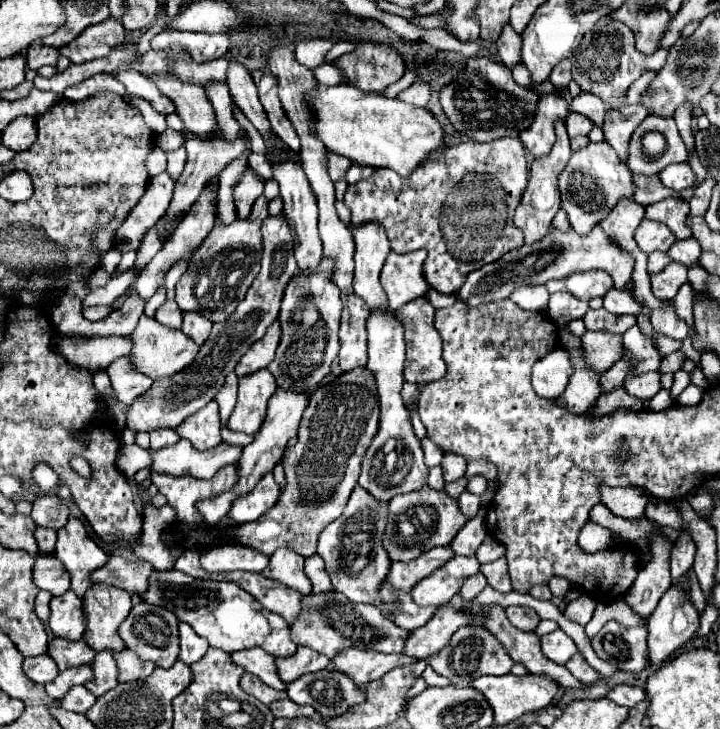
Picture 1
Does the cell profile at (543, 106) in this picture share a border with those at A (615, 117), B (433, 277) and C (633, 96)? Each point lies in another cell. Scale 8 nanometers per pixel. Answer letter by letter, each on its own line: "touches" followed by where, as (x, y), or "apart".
A: apart
B: touches (524, 147)
C: apart

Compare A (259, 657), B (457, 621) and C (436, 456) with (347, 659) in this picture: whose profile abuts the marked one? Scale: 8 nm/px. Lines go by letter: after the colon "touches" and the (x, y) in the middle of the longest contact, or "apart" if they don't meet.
A: apart
B: touches (408, 655)
C: apart

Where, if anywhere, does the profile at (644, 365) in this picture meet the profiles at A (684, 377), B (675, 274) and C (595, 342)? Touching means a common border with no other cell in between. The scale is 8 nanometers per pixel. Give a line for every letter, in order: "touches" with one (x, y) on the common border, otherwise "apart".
A: apart
B: apart
C: touches (622, 344)

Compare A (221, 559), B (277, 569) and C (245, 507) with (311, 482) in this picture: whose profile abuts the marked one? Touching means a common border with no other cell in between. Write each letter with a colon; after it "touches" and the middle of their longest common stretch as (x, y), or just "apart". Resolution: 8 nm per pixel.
A: touches (238, 546)
B: touches (289, 548)
C: touches (263, 514)

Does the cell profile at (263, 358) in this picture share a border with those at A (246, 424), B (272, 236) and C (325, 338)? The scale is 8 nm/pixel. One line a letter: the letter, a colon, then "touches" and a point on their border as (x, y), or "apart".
A: touches (252, 372)
B: touches (252, 343)
C: touches (278, 343)

